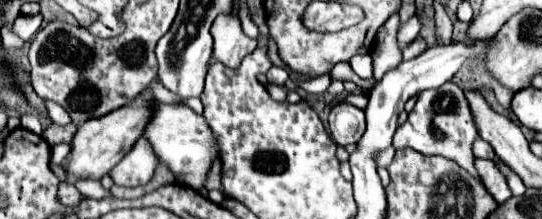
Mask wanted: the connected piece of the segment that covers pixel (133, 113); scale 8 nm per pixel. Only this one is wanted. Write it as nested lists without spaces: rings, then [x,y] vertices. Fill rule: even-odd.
[[[143,92],[141,96],[137,96],[137,100],[133,100],[133,104],[117,108],[117,112],[109,112],[101,118],[93,118],[79,126],[71,142],[69,162],[65,166],[69,182],[101,180],[129,152],[129,148],[133,148],[133,144],[139,140],[145,128],[145,120],[149,120],[149,108],[145,108],[143,100],[153,100],[153,96]]]

